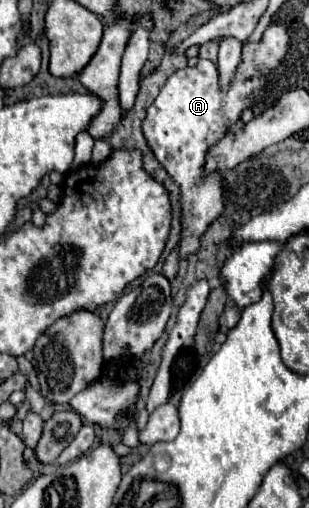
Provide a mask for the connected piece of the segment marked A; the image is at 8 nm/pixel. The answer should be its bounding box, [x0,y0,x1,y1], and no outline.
[144,25,288,259]

